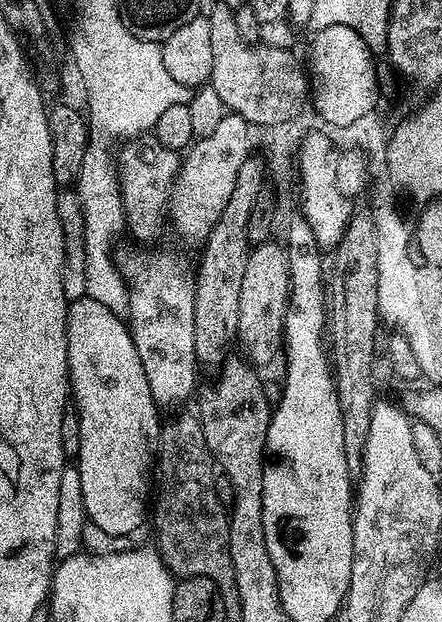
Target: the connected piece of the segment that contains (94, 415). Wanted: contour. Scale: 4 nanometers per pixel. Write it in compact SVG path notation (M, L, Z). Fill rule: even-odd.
M78 298L67 307L66 323L69 394L72 399L80 397L73 410L87 413L91 422L111 421L96 434L88 433L83 446L83 475L79 479L87 520L109 536L125 536L145 524L140 515L146 467L159 441L159 434L149 427L160 421L161 410L153 400L128 323L116 311L92 298ZM139 417L147 428L139 430Z

